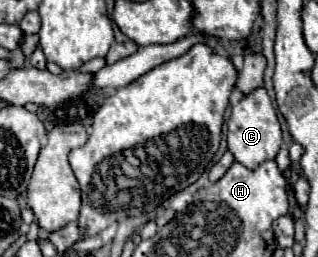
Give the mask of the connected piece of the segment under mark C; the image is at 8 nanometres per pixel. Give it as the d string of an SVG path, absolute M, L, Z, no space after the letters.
M262 87L250 93L250 97L242 97L240 103L232 107L232 115L228 119L228 149L234 153L234 159L248 169L256 169L264 161L274 161L280 147L282 131L266 89Z

